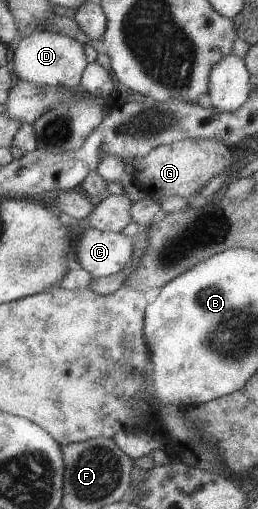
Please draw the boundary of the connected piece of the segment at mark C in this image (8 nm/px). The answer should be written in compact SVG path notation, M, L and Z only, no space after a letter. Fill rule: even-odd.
M90 228L79 236L75 256L82 269L100 278L114 274L128 264L132 245L131 236Z

